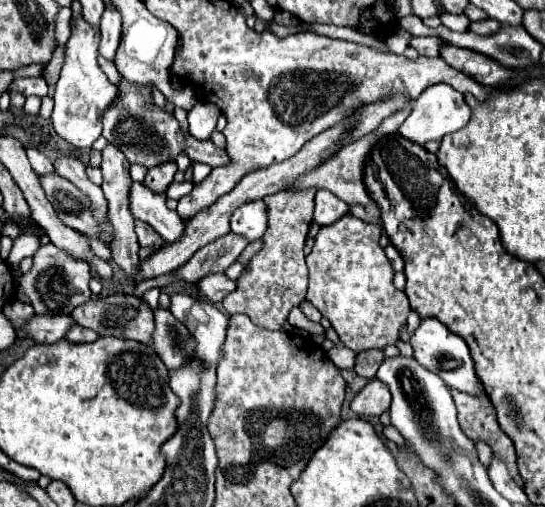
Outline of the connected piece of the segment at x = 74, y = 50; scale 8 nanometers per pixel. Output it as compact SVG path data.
M84 19L76 21L76 27L72 29L72 35L66 43L66 61L56 83L52 125L54 131L74 147L90 147L100 137L104 109L108 109L108 105L114 105L120 99L118 87L108 81L96 61L98 39L100 35Z

